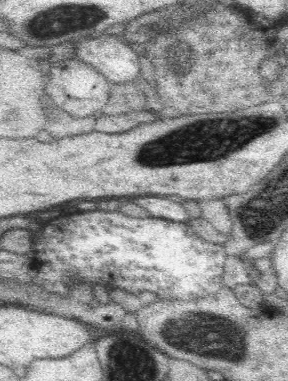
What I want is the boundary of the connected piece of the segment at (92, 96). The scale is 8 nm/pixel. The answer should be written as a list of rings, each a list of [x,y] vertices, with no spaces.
[[[64,58],[58,60],[49,73],[49,79],[45,83],[44,92],[49,95],[45,99],[53,99],[53,103],[57,107],[61,107],[63,111],[67,111],[73,117],[87,117],[94,115],[95,112],[102,111],[109,100],[110,84],[107,79],[95,71],[91,65],[83,63],[83,61],[73,58]]]

